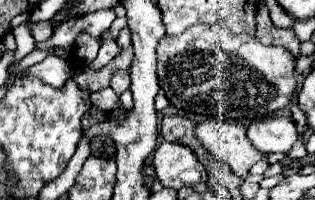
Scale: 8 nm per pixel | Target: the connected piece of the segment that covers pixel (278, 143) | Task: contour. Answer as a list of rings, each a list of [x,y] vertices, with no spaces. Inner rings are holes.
[[[264,116],[246,128],[246,136],[262,154],[288,154],[296,142],[296,126],[288,116]]]

